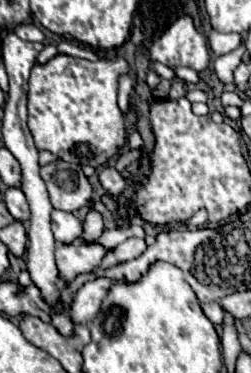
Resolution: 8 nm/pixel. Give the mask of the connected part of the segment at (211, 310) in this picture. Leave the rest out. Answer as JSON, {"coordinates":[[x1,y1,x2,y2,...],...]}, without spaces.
{"coordinates":[[211,302,211,304,201,304,205,316,213,322,213,324,223,324,223,308,219,302]]}

